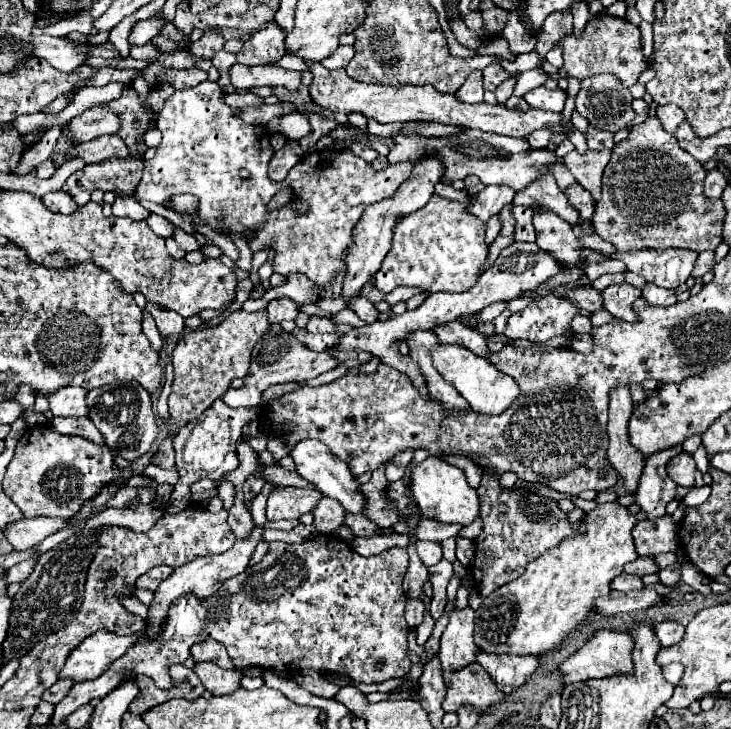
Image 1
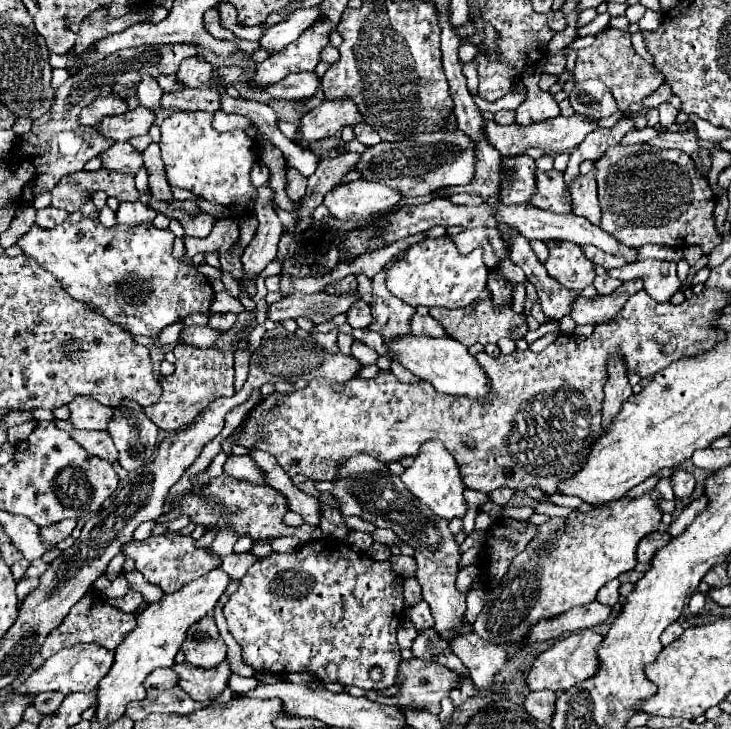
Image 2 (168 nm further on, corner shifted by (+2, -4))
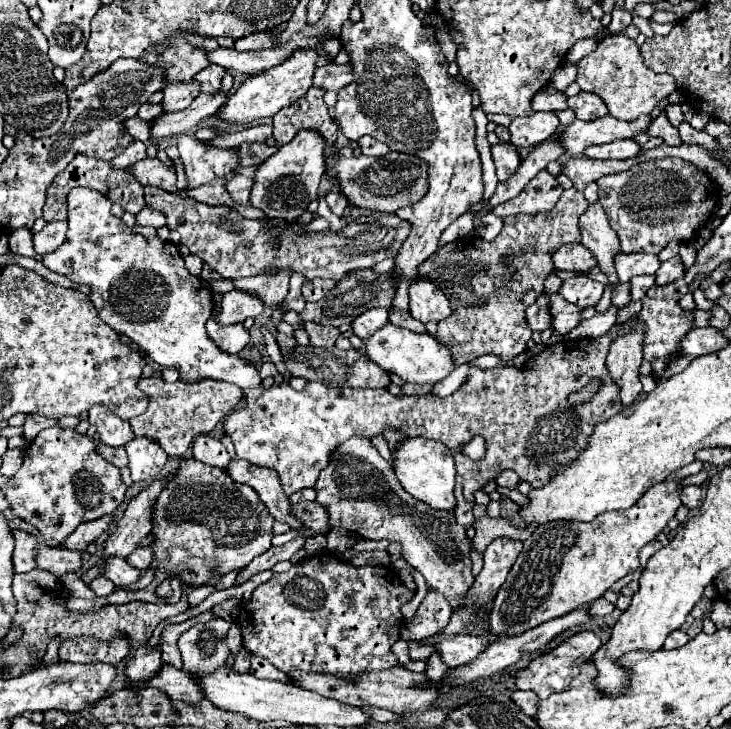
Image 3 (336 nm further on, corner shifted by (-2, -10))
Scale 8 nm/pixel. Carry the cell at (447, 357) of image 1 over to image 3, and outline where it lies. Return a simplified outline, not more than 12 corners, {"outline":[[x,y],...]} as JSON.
{"outline":[[387,324],[365,340],[369,360],[403,382],[439,382],[451,348]]}

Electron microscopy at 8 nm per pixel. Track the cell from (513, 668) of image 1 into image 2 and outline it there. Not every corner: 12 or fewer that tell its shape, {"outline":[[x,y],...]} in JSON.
{"outline":[[475,632],[449,646],[477,688],[489,688],[507,662],[503,646]]}

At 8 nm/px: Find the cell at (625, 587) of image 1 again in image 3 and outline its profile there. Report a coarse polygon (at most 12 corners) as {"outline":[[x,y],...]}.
{"outline":[[595,600],[589,612],[599,618],[615,610],[609,600]]}

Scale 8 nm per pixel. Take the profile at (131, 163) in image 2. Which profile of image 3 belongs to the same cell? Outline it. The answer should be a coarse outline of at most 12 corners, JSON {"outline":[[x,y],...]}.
{"outline":[[157,158],[131,166],[143,186],[157,186],[174,194],[175,172]]}

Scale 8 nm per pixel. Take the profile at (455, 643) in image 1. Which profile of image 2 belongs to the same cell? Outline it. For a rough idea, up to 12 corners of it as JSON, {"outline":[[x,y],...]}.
{"outline":[[369,454],[347,458],[331,496],[343,516],[415,548],[435,630],[471,632],[455,588],[449,522]]}

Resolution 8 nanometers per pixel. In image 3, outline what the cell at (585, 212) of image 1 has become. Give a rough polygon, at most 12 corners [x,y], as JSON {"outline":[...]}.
{"outline":[[541,170],[517,194],[495,206],[499,218],[549,212],[563,186]]}

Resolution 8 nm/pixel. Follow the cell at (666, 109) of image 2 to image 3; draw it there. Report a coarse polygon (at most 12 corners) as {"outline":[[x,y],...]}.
{"outline":[[669,104],[665,114],[677,128],[683,120],[679,104]]}

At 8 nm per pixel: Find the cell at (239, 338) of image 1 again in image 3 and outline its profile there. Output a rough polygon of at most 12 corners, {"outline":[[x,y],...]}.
{"outline":[[141,377],[149,408],[129,420],[183,456],[243,392],[213,378]]}

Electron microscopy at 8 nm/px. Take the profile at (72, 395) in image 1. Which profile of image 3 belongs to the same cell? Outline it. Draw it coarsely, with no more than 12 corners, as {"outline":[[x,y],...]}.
{"outline":[[93,406],[89,424],[107,446],[135,438],[127,420],[107,406]]}

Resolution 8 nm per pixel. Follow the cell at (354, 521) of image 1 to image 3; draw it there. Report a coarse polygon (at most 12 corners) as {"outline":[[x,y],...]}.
{"outline":[[315,500],[293,504],[293,514],[315,532],[329,530],[329,514]]}

